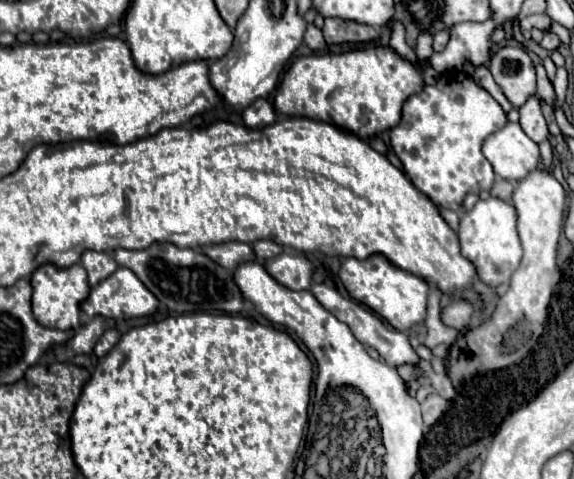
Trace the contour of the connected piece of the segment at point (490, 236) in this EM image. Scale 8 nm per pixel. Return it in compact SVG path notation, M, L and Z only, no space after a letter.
M487 199L477 201L477 205L467 211L457 229L457 237L461 243L461 255L475 265L479 281L487 283L489 287L499 287L503 283L509 283L511 273L519 267L521 261L521 243L515 229L515 209L513 205L501 201L501 199Z

